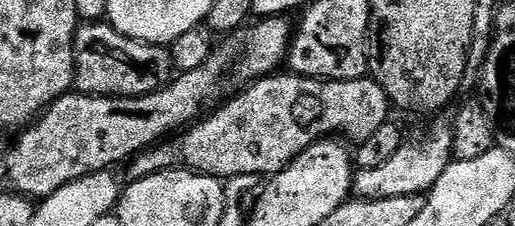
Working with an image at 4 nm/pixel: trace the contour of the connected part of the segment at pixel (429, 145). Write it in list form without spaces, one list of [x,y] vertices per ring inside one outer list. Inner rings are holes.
[[[452,124],[433,125],[429,129],[429,138],[426,141],[417,141],[414,145],[402,144],[401,149],[395,151],[395,155],[391,155],[391,160],[383,163],[383,167],[357,169],[353,174],[353,193],[367,199],[395,199],[425,195],[433,188],[439,175],[447,171],[452,160],[454,160]]]

